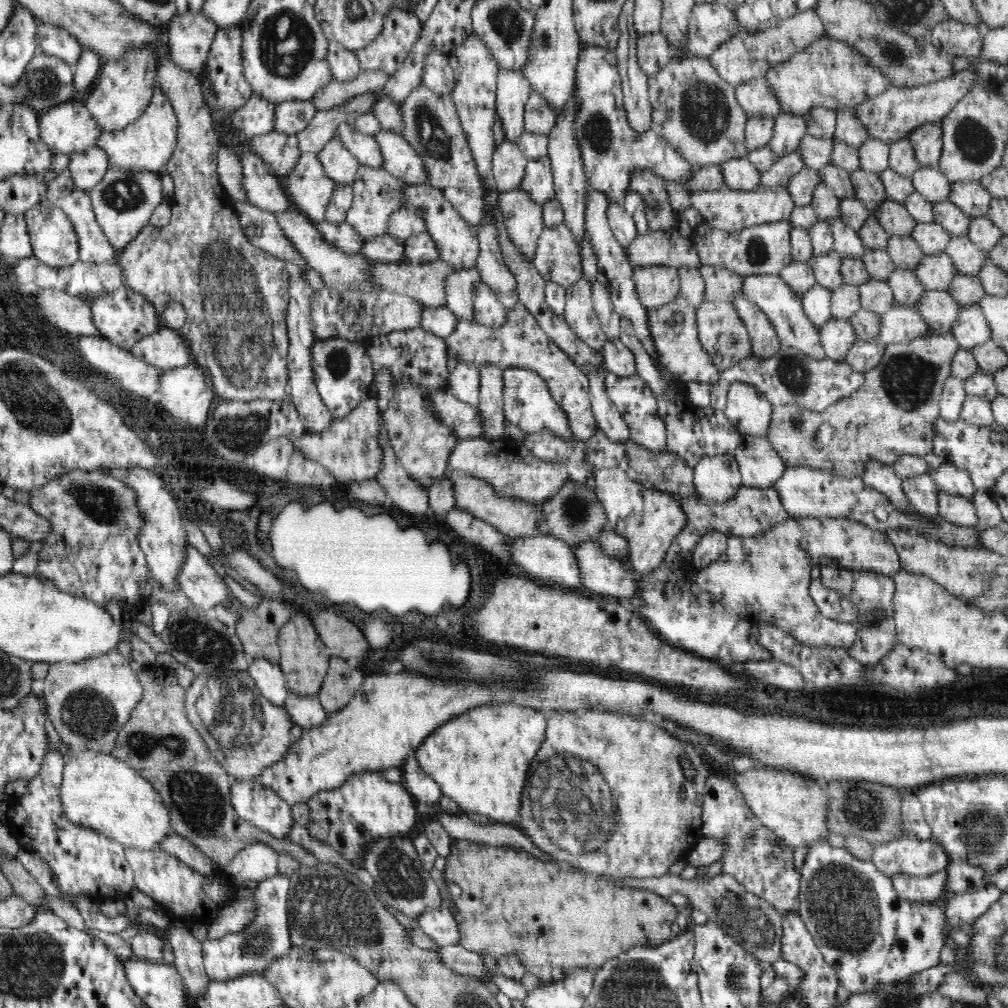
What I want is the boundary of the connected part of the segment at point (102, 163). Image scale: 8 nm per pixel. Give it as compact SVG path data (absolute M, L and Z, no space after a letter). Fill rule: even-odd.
M97 145L73 153L70 157L70 175L72 184L89 192L104 178L109 170L108 155Z

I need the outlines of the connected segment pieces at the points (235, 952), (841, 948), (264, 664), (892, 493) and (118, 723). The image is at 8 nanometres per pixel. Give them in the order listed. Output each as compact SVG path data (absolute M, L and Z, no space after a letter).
M277 873L260 881L253 895L255 902L254 922L239 933L226 933L214 940L202 942L203 963L211 980L226 982L232 978L240 978L242 974L256 972L261 974L276 960L290 952L290 914L288 912L289 876Z
M827 840L820 842L812 842L808 844L808 852L803 861L803 866L800 870L800 894L797 898L797 913L804 921L808 932L813 936L817 948L823 954L824 960L837 972L839 984L850 990L851 993L863 993L866 991L877 991L882 989L886 991L886 1005L892 1006L893 1002L904 997L903 992L899 990L899 984L905 983L908 979L911 979L919 972L926 970L927 968L936 966L939 963L939 956L942 947L946 943L943 936L943 924L945 923L945 906L943 905L947 901L947 896L950 893L972 892L978 890L982 886L985 886L983 878L983 870L977 866L977 864L968 864L961 861L960 858L954 858L946 866L948 871L948 884L946 884L946 894L940 898L940 900L934 900L934 902L928 902L928 904L916 904L915 902L908 902L899 896L896 889L893 887L891 877L880 872L877 866L872 861L862 861L852 856L846 847L834 847Z
M256 659L247 669L260 694L275 706L285 707L289 695L284 674L279 664L267 659Z
M870 460L862 476L865 486L880 491L895 506L896 510L915 510L910 499L904 495L902 479L891 465Z
M118 650L76 664L54 663L40 688L48 723L72 754L83 750L110 754L119 730L130 720L143 693L137 673Z

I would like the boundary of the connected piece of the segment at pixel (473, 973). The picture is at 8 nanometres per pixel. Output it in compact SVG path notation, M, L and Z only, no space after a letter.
M460 943L458 945L442 946L436 953L440 955L442 961L448 968L451 968L459 975L468 975L477 981L486 980L488 968L479 952L464 948Z

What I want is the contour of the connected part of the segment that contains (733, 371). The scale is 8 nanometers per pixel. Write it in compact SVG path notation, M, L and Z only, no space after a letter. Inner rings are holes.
M780 347L776 354L764 359L742 359L728 369L720 371L718 382L710 393L709 406L723 413L726 408L728 388L732 382L745 382L755 386L772 405L797 403L811 411L822 412L827 406L848 397L864 384L863 372L855 371L846 360L810 358L795 348Z

